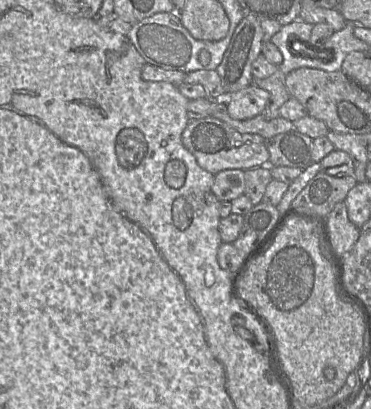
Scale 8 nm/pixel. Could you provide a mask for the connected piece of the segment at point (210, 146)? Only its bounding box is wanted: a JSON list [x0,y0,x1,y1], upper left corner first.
[182,116,269,175]

